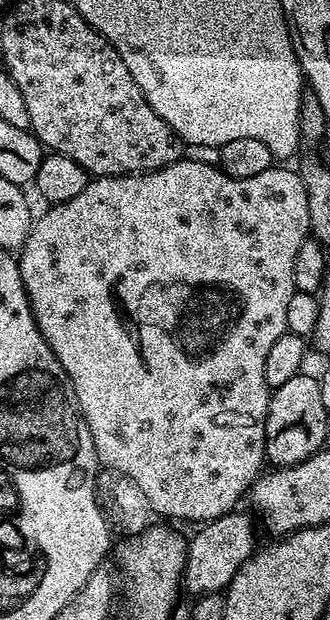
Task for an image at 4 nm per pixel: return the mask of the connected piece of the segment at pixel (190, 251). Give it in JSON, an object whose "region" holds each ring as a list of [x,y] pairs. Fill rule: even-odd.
{"region":[[[178,160],[145,174],[94,177],[86,181],[83,192],[79,192],[75,200],[50,205],[49,211],[34,221],[27,240],[19,251],[17,267],[23,280],[23,288],[29,297],[33,319],[43,340],[47,340],[53,355],[59,360],[59,364],[63,364],[63,372],[67,372],[75,388],[85,428],[91,432],[91,440],[95,444],[98,463],[106,471],[129,477],[148,500],[150,511],[154,515],[167,517],[164,518],[167,520],[175,518],[204,524],[229,514],[238,507],[237,502],[243,494],[246,495],[252,489],[266,465],[265,421],[271,391],[267,379],[263,377],[265,361],[271,344],[275,344],[279,336],[287,333],[287,303],[291,301],[295,289],[293,259],[301,245],[310,237],[307,188],[303,188],[303,180],[296,169],[284,170],[281,166],[284,165],[274,164],[267,172],[259,172],[259,176],[232,178],[217,166]],[[109,292],[121,292],[121,316],[113,310]],[[121,318],[129,328],[131,342],[121,330]],[[140,355],[155,380],[155,396],[151,402],[155,410],[149,408],[145,416],[143,408],[139,408],[137,412],[137,406],[141,406],[137,404],[137,357]]]}

